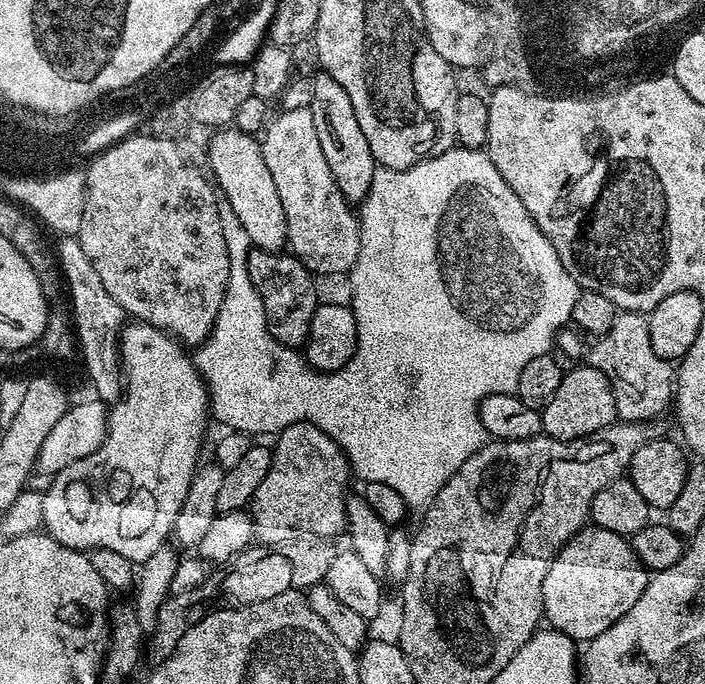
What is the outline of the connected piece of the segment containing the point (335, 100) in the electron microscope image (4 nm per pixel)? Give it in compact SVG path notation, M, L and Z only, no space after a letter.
M330 78L323 79L316 80L310 105L314 126L318 130L318 142L322 142L322 150L326 154L326 166L330 166L330 174L334 174L338 190L349 205L356 206L366 198L378 165L374 154L370 154L370 142L366 142L366 134L362 134L362 126L358 126L350 94L346 94L346 90L338 86L338 82Z

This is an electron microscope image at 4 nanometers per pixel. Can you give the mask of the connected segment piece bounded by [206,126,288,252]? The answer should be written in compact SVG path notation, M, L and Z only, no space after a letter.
M235 126L217 132L220 133L213 138L212 145L207 145L206 163L212 167L214 180L216 175L215 183L219 191L230 200L230 206L234 206L238 222L242 222L255 247L264 252L281 251L288 238L288 227L282 210L282 198L278 198L278 186L274 186L274 178L270 178L270 170L266 170L261 141L255 135L239 132Z

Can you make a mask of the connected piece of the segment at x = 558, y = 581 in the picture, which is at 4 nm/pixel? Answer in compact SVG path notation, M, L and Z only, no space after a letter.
M595 526L586 528L577 531L567 541L569 544L553 560L550 560L547 567L543 569L542 579L538 584L538 596L542 601L542 612L544 608L545 614L556 623L553 625L565 636L576 642L579 640L591 642L597 636L601 636L614 622L622 619L634 606L634 602L638 602L638 598L642 598L650 579L649 573L634 563L632 550L616 533L607 532L605 528Z

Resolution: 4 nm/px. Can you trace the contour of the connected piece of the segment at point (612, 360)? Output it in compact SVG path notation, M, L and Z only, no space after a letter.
M630 314L617 315L616 322L608 329L606 337L603 337L600 343L600 354L605 361L605 367L608 372L612 372L612 376L616 376L616 388L612 393L617 417L624 422L656 420L659 412L667 404L669 407L673 399L674 368L669 361L654 354L654 346L650 346L647 323Z

